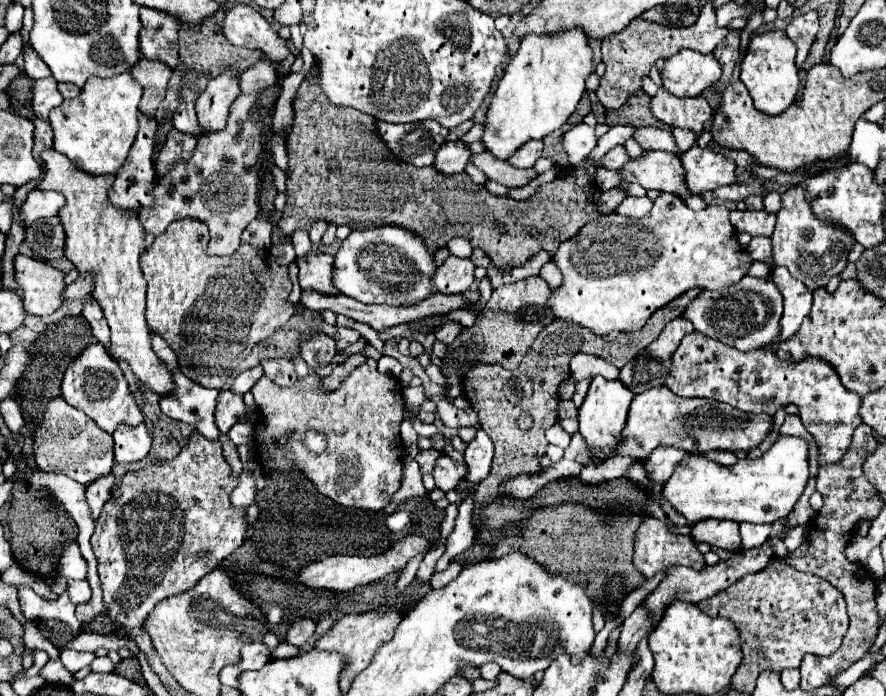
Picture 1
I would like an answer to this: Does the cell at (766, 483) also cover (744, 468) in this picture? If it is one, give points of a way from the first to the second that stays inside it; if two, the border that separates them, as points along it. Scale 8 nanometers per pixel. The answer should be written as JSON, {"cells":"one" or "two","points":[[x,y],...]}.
{"cells":"one","points":[[751,479]]}

